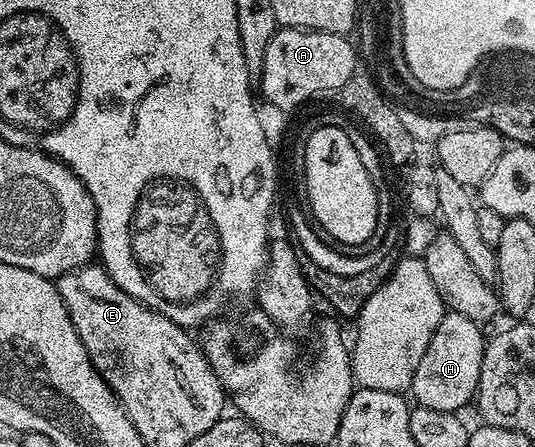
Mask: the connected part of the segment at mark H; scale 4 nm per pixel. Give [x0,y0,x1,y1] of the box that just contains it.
[409,313,481,413]

